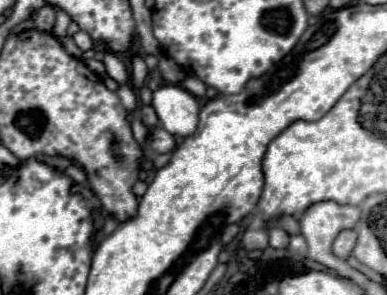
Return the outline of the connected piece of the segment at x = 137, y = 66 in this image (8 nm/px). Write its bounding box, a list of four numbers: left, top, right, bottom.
[132,57,146,85]

